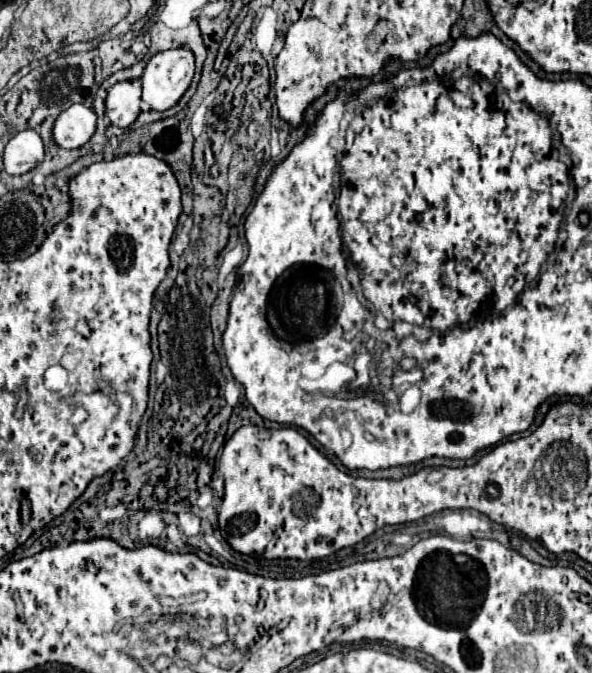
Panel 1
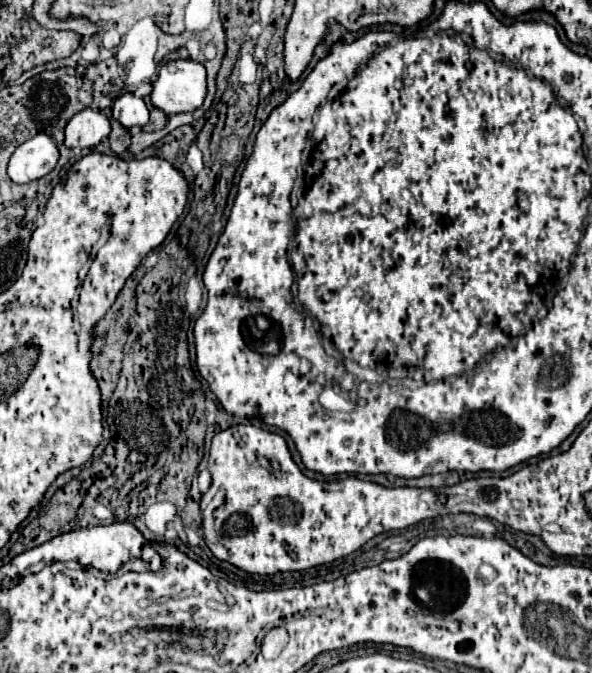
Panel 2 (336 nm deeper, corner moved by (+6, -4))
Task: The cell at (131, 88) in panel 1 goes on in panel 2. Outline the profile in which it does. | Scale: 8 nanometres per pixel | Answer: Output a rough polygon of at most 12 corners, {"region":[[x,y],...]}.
{"region":[[121,94],[113,100],[113,118],[125,128],[149,122],[143,98]]}

